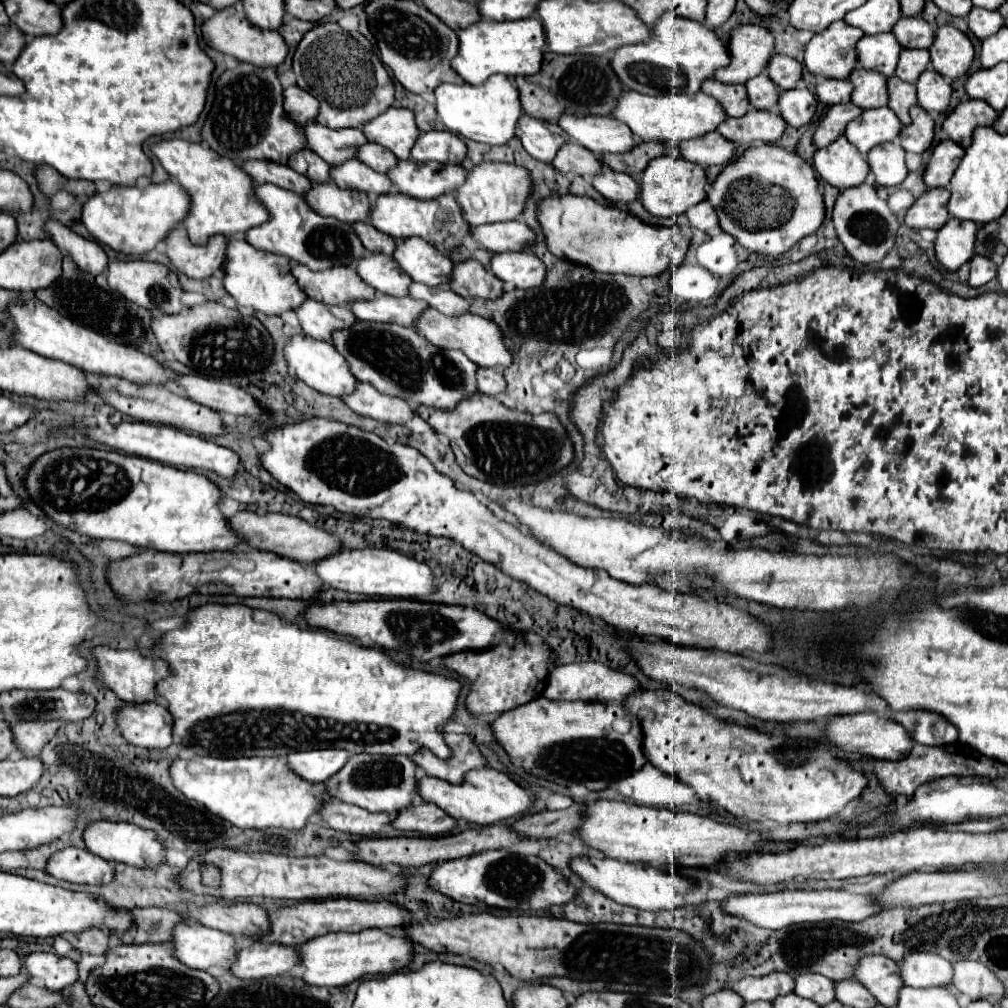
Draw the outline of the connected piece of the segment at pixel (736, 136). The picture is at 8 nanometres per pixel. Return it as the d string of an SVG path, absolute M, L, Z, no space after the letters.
M751 108L741 118L723 120L717 132L737 144L753 144L753 142L773 144L781 138L785 126L787 124L783 122L783 118L779 118L779 114Z

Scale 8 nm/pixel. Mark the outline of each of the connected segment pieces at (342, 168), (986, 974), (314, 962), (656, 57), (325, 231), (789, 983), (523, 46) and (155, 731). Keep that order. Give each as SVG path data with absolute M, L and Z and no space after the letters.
M357 158L331 166L329 176L331 176L331 182L335 182L339 188L359 190L359 192L367 192L371 196L387 194L391 190L391 182L387 182L385 174L375 172L373 168L359 162Z
M961 960L953 964L953 984L959 992L967 994L971 1000L989 998L991 994L1003 996L1003 984L983 966L975 960Z
M373 928L357 934L331 932L325 936L311 938L303 946L297 946L297 954L299 964L303 966L303 974L297 976L299 980L309 986L345 986L367 974L375 976L401 970L411 962L413 944L407 942L403 936L391 936L385 930Z
M663 12L651 28L651 36L639 44L627 44L613 50L611 68L623 88L643 94L695 94L703 80L711 78L717 68L729 64L729 52L713 30L701 22L687 20L673 12Z
M257 184L253 194L269 212L269 220L265 224L259 224L245 232L245 240L257 250L287 256L293 262L309 266L311 270L325 270L327 266L339 266L341 260L345 266L355 266L359 254L365 252L359 238L355 238L351 224L319 216L315 210L307 206L303 196L273 184Z
M771 972L767 976L747 976L739 982L727 984L725 988L735 990L745 1002L755 1002L755 1000L775 1000L781 994L793 992L793 978L787 972Z
M537 18L513 20L513 22L495 22L479 20L459 34L459 52L451 60L451 68L467 84L483 84L493 74L505 76L531 76L539 72L541 50L543 50L543 30L539 30Z
M157 702L147 704L135 704L135 706L123 706L123 714L119 714L119 730L127 742L141 748L157 748L165 750L171 746L171 728L173 728L173 716L171 712Z

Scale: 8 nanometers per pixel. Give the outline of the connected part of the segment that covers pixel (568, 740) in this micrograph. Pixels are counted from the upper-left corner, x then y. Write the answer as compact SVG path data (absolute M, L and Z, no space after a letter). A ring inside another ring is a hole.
M539 696L537 700L531 700L523 706L517 706L515 710L505 712L501 718L493 722L495 736L499 744L505 748L505 752L511 758L523 758L523 768L531 772L533 776L541 776L547 780L553 780L563 786L571 784L583 784L589 790L605 790L613 782L623 780L631 776L633 772L641 770L647 764L647 758L643 756L641 742L643 742L643 728L637 724L637 716L629 714L619 702L583 702L583 700L549 700L545 696ZM615 718L629 718L631 730L625 734L619 734L613 730Z

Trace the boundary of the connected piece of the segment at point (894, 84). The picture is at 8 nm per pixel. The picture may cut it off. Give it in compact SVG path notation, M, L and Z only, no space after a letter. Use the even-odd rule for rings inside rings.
M897 76L887 78L887 90L889 90L889 108L897 114L901 124L909 124L909 108L915 104L915 86L909 82L899 80Z

